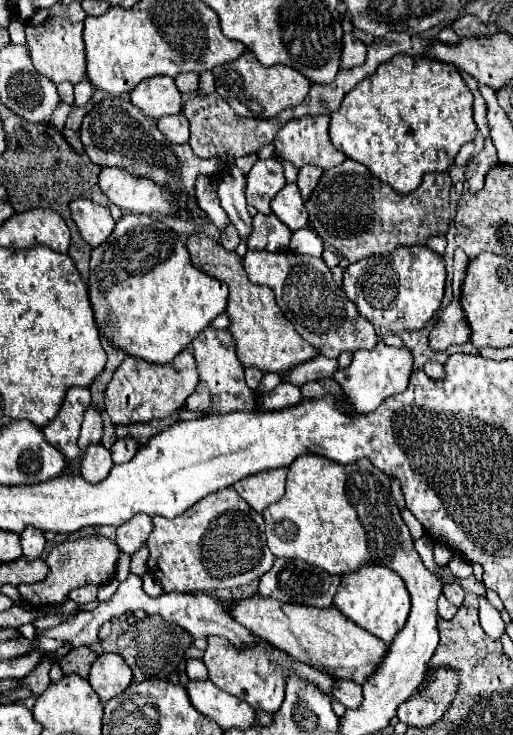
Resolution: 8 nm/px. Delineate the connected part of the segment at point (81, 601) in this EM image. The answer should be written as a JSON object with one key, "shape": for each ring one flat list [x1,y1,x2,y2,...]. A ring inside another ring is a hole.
{"shape":[[88,584,88,586,82,586,82,588,76,588,70,592,70,600,76,602,78,606,84,606,84,604,90,604,96,600,96,590,98,586,96,584]]}

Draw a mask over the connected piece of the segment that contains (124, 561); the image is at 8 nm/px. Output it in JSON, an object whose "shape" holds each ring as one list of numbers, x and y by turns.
{"shape":[[122,552,118,558,118,564,116,564,116,580,124,582,128,578,128,574,130,574,130,556]]}

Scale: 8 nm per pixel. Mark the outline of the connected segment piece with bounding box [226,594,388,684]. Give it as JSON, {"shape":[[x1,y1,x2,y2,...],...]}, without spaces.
{"shape":[[256,594,242,600,226,600,226,608,230,608,230,614,234,616,234,620,238,620,238,624,242,624,254,636,266,640,268,644,282,648,294,660,322,670,332,678,346,678,356,684,364,684,364,680,378,666,388,648,382,640,342,616,342,612,338,612,338,608,334,606,310,608,278,602,274,598,264,598]]}

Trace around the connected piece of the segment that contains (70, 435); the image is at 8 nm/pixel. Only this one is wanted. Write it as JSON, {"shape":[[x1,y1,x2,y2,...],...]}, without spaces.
{"shape":[[74,386,68,390,66,400,56,416,46,428,42,428,46,440,58,448,58,452,70,462,78,456,78,434,84,420,84,412,90,406,90,390]]}

